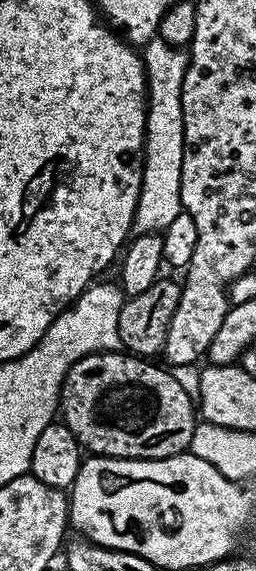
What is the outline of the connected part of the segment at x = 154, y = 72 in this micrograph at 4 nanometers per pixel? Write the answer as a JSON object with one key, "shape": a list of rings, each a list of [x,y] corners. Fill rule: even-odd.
{"shape":[[[153,38],[143,45],[142,59],[144,61],[144,78],[146,81],[146,130],[144,131],[144,169],[142,170],[142,190],[138,194],[136,219],[134,228],[137,233],[154,232],[163,233],[174,218],[182,210],[180,207],[180,187],[182,186],[182,158],[184,157],[184,115],[182,114],[182,82],[188,69],[189,53],[175,48],[165,40]]]}

